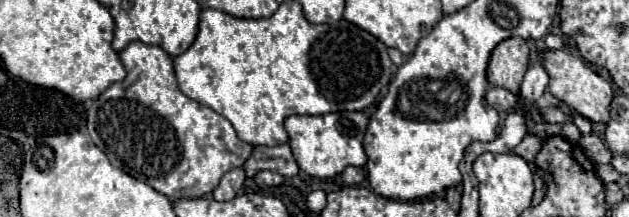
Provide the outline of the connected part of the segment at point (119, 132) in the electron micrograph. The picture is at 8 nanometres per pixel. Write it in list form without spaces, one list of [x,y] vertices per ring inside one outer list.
[[[133,41],[119,51],[119,59],[127,71],[125,79],[121,83],[113,83],[111,87],[107,87],[91,103],[87,113],[87,129],[91,141],[109,157],[109,161],[117,169],[151,185],[155,191],[175,201],[205,197],[219,185],[221,177],[227,171],[243,167],[245,159],[253,151],[253,145],[241,141],[233,125],[223,115],[181,93],[175,81],[173,59],[161,47],[147,45],[143,41]]]

